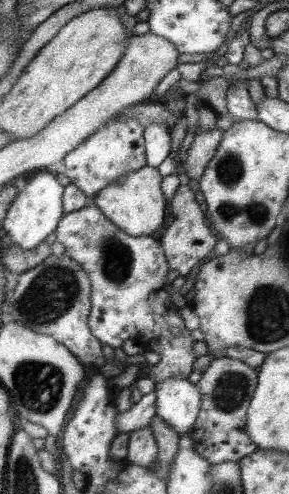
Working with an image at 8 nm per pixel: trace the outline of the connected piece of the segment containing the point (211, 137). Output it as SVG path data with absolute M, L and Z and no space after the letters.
M216 126L208 131L202 131L201 134L196 134L194 142L187 151L186 162L182 164L190 179L200 180L204 169L216 152L216 148L220 145L223 134L224 131Z

